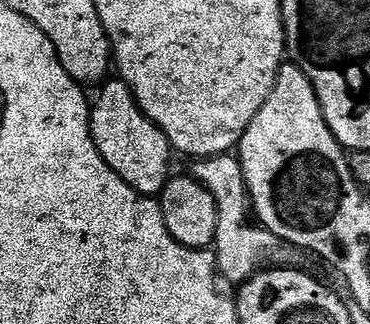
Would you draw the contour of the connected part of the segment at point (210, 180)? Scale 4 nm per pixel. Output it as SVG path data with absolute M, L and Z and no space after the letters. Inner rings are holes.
M229 152L213 158L202 158L193 161L191 165L191 177L206 187L210 196L214 196L214 204L218 208L214 253L216 269L225 283L228 281L243 284L260 273L265 264L295 263L292 261L298 257L298 254L293 247L281 242L278 238L271 237L263 226L259 224L251 226L248 223L248 214L250 218L248 185L244 179L240 159L235 153Z

